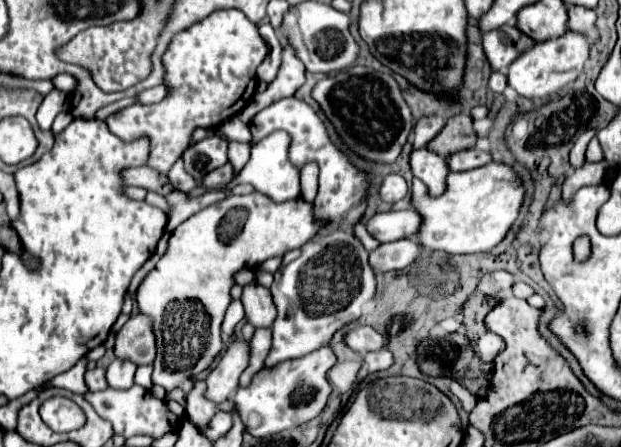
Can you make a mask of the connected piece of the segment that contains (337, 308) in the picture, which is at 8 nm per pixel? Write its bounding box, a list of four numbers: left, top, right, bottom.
[252,97,376,369]

